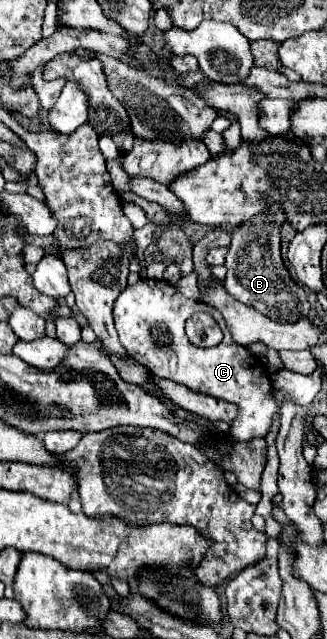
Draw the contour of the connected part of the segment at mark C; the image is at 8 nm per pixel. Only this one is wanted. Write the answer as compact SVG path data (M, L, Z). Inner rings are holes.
M140 279L136 285L128 285L114 303L114 323L120 335L122 347L132 359L144 365L152 375L184 385L196 393L204 393L222 401L236 403L238 415L230 423L230 433L240 441L264 437L270 429L272 415L278 411L272 395L272 381L258 361L246 347L236 345L224 317L212 305L184 297L174 285L160 279ZM196 313L210 313L224 333L224 341L216 347L194 347L186 333L184 321ZM260 367L260 385L256 383L256 369Z

